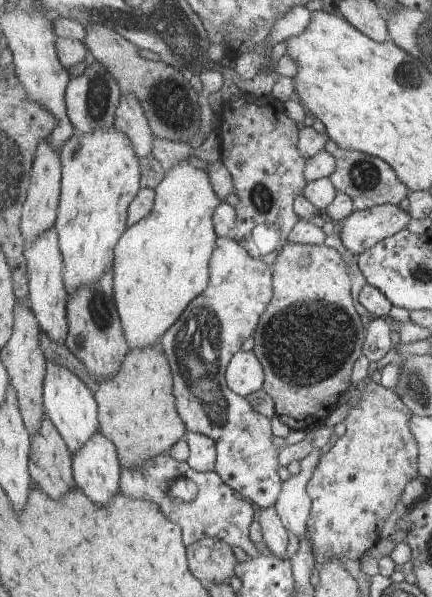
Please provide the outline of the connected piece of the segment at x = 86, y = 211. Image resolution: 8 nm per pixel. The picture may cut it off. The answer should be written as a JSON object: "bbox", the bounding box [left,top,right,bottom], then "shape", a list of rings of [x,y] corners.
{"bbox":[55,127,141,296],"shape":[[[115,127],[96,132],[82,133],[76,131],[74,136],[64,144],[61,152],[63,164],[63,181],[61,201],[55,228],[58,234],[62,254],[65,258],[66,288],[70,296],[84,286],[90,286],[102,278],[102,274],[115,261],[115,248],[120,237],[129,228],[126,218],[130,204],[141,190],[141,160],[130,142],[130,138],[116,130]]]}

